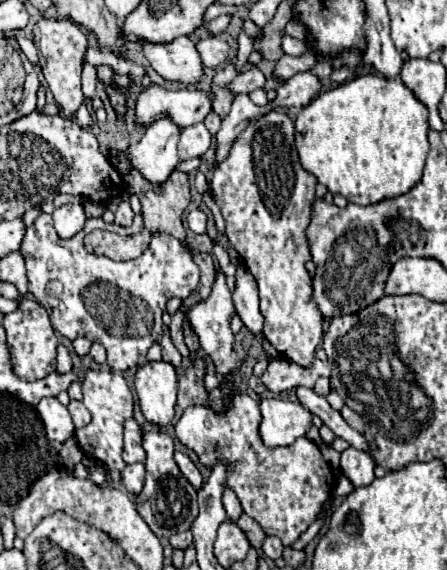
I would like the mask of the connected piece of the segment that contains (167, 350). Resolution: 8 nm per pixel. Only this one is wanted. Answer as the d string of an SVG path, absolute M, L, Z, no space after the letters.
M164 336L160 340L160 346L162 346L162 360L168 360L172 366L180 366L182 364L182 356L178 354L178 350L174 348L170 336Z

